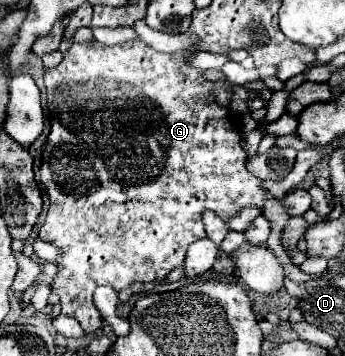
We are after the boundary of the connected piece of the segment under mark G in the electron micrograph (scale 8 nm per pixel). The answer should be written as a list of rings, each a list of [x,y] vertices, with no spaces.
[[[131,40],[117,46],[103,46],[99,42],[91,44],[73,44],[59,66],[45,70],[45,86],[47,86],[47,108],[51,118],[51,134],[43,146],[43,164],[41,164],[41,182],[49,196],[49,212],[47,220],[39,230],[39,238],[45,242],[55,244],[61,250],[61,256],[57,260],[59,272],[55,280],[51,282],[51,290],[59,294],[61,314],[75,318],[87,334],[95,334],[103,328],[103,318],[99,310],[93,304],[93,292],[97,286],[111,286],[113,290],[127,288],[131,282],[161,282],[167,278],[167,274],[185,262],[187,246],[205,238],[205,226],[201,220],[201,214],[205,210],[213,210],[219,218],[229,220],[235,216],[241,208],[257,204],[263,206],[267,198],[273,198],[269,192],[261,190],[261,180],[249,174],[245,168],[247,154],[241,148],[241,130],[231,120],[229,110],[219,106],[215,98],[209,94],[211,88],[217,84],[203,80],[201,70],[187,64],[187,58],[191,54],[163,54],[153,48],[149,48],[141,40]]]

